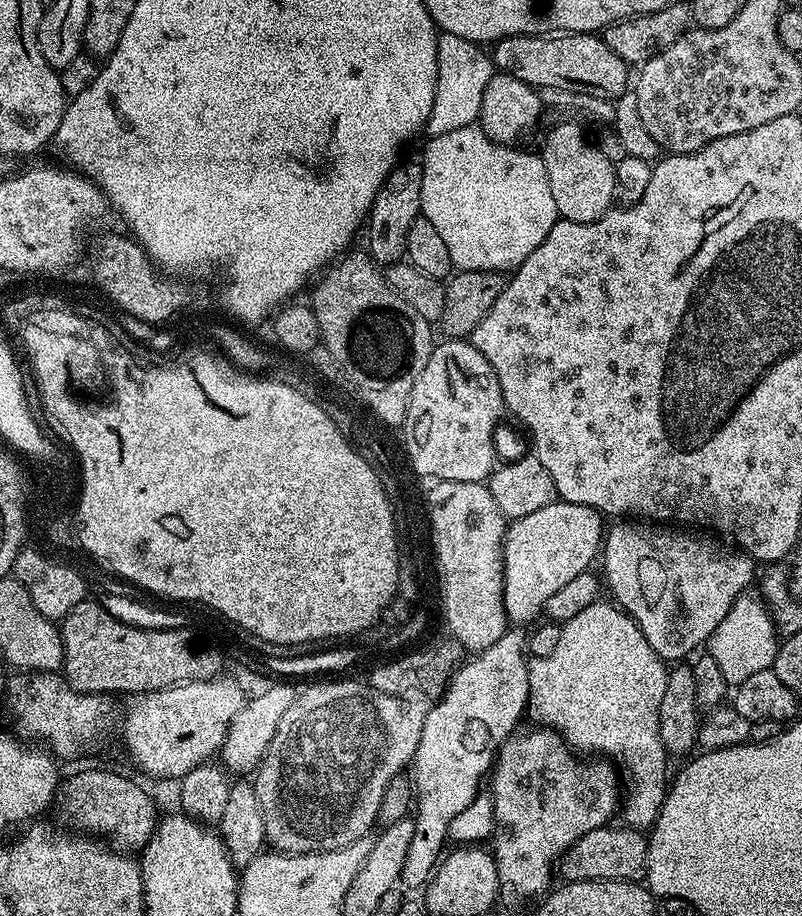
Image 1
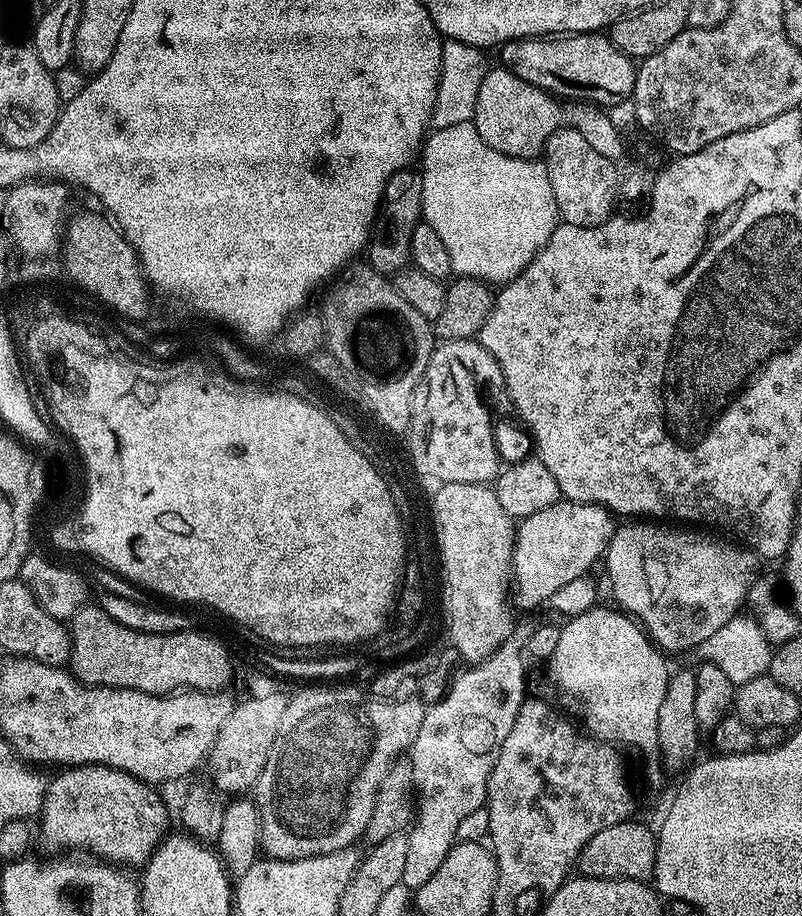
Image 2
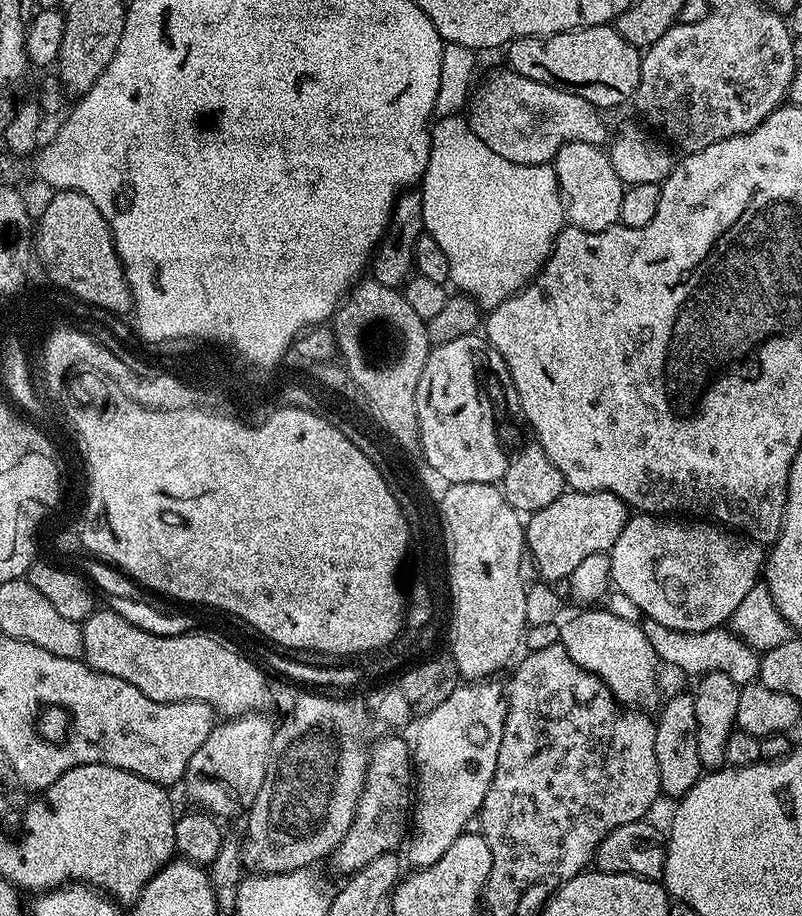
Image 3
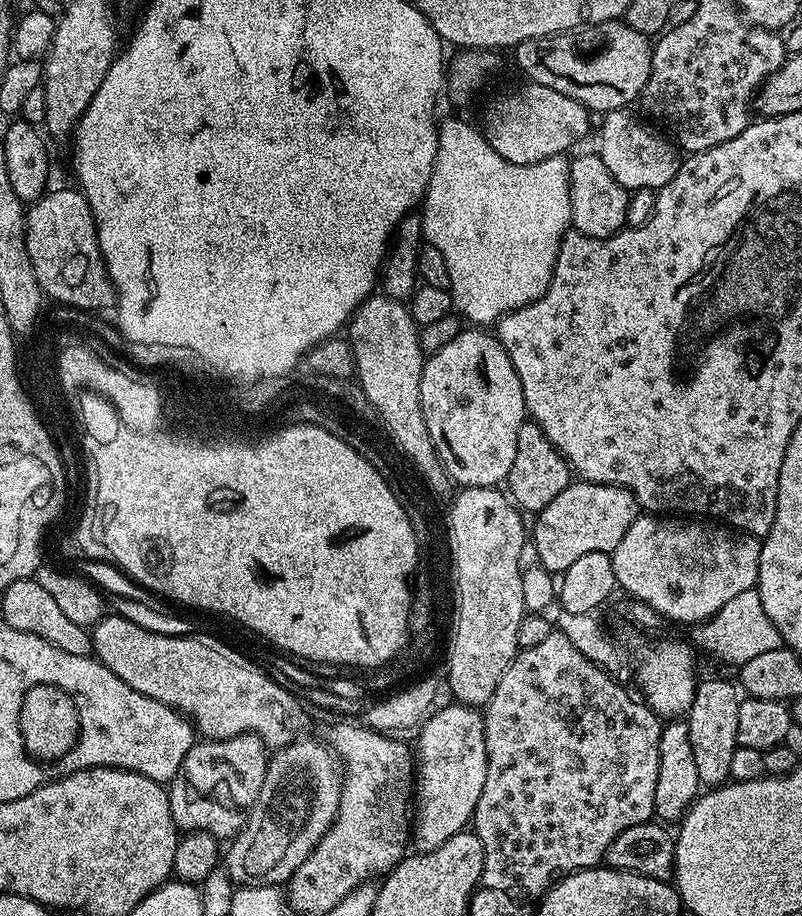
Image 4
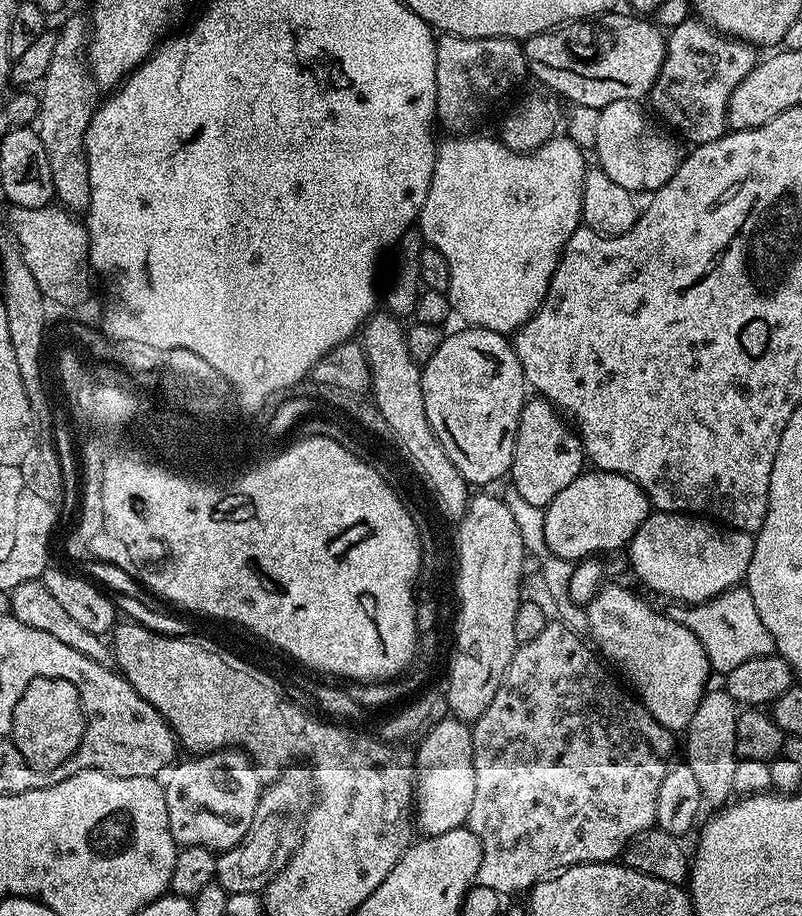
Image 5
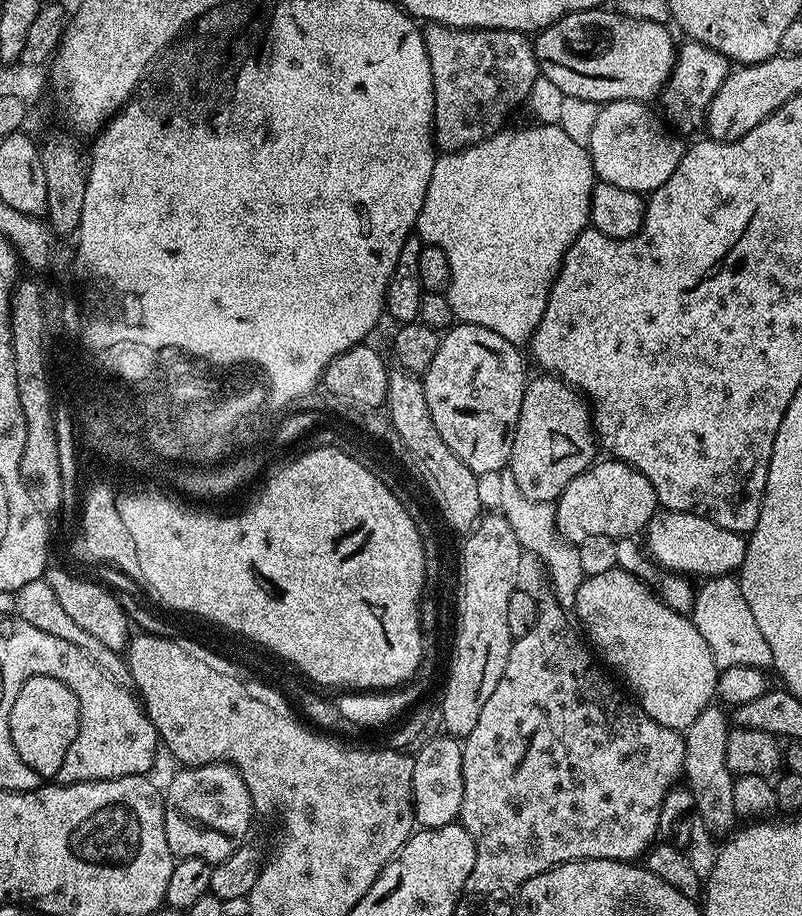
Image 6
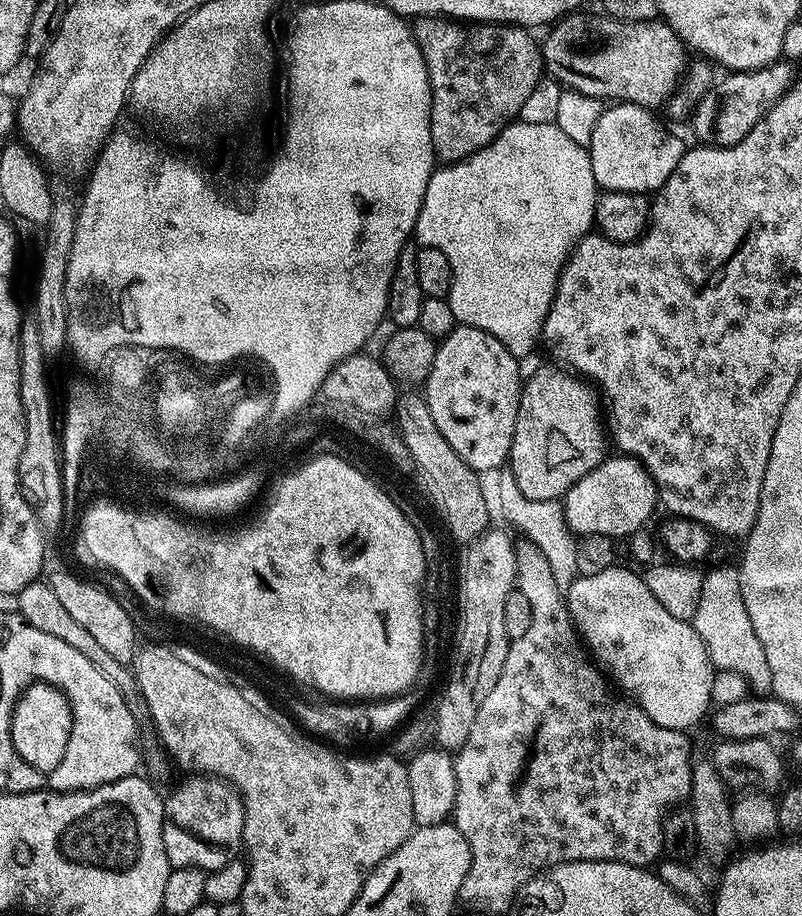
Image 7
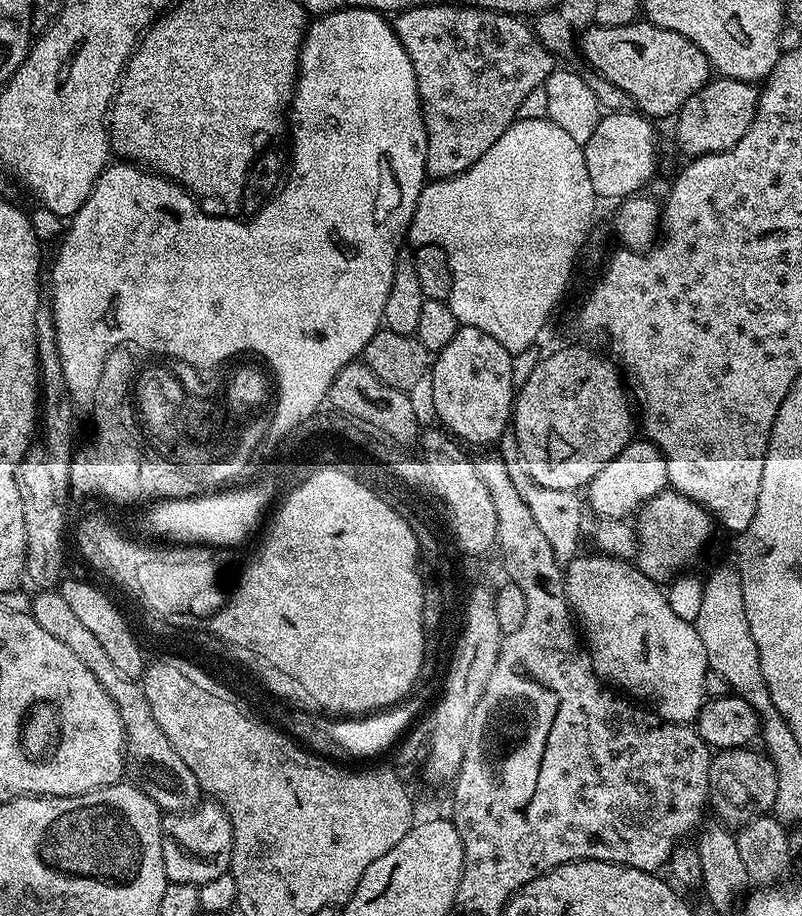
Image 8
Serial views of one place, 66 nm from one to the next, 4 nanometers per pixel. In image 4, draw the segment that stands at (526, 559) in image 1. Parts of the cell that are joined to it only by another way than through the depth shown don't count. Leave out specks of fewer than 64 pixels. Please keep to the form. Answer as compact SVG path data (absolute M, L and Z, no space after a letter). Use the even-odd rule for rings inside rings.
M577 479L575 482L569 482L566 490L562 490L562 494L558 494L558 498L554 498L554 502L550 502L550 506L546 506L535 517L536 525L533 528L531 525L530 528L530 544L531 547L532 544L536 547L537 558L535 559L540 566L551 574L561 574L573 565L582 554L591 554L594 551L611 554L637 517L638 505L634 494L630 494L630 490Z

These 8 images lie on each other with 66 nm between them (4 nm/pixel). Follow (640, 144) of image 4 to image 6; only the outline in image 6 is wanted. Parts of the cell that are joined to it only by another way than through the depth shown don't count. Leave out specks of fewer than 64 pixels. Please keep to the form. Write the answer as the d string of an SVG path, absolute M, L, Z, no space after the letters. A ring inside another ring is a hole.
M610 100L607 104L601 107L597 121L594 125L594 132L592 133L590 142L587 146L588 153L592 158L592 166L595 172L595 179L597 181L606 184L613 184L614 186L622 186L622 190L630 190L631 192L638 192L641 194L651 194L656 191L658 186L662 186L662 182L666 182L666 178L670 178L670 174L674 174L674 170L678 166L678 162L682 159L682 157L684 157L686 144L683 144L683 142L679 140L681 137L677 135L675 131L669 130L667 127L665 127L665 125L662 123L661 117L657 115L655 111L652 113L648 108L651 107L649 107L647 103L639 100Z

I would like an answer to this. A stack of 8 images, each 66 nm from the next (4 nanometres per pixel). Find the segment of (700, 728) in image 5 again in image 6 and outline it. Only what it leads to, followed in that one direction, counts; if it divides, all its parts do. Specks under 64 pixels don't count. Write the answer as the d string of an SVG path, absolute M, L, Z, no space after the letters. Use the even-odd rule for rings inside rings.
M710 706L702 710L702 714L698 714L698 718L694 718L694 722L683 733L686 750L683 779L688 780L686 788L692 793L695 815L701 825L704 823L710 831L723 834L731 833L738 824L734 810L734 777L726 766L729 731L729 713L723 707Z

